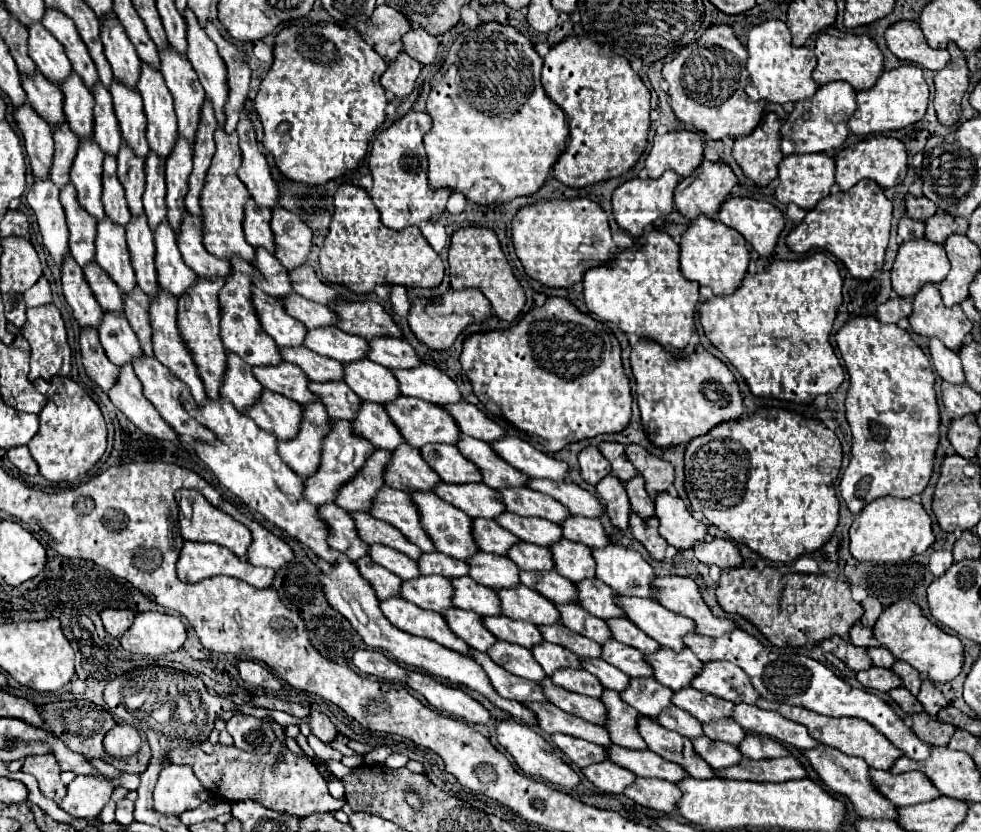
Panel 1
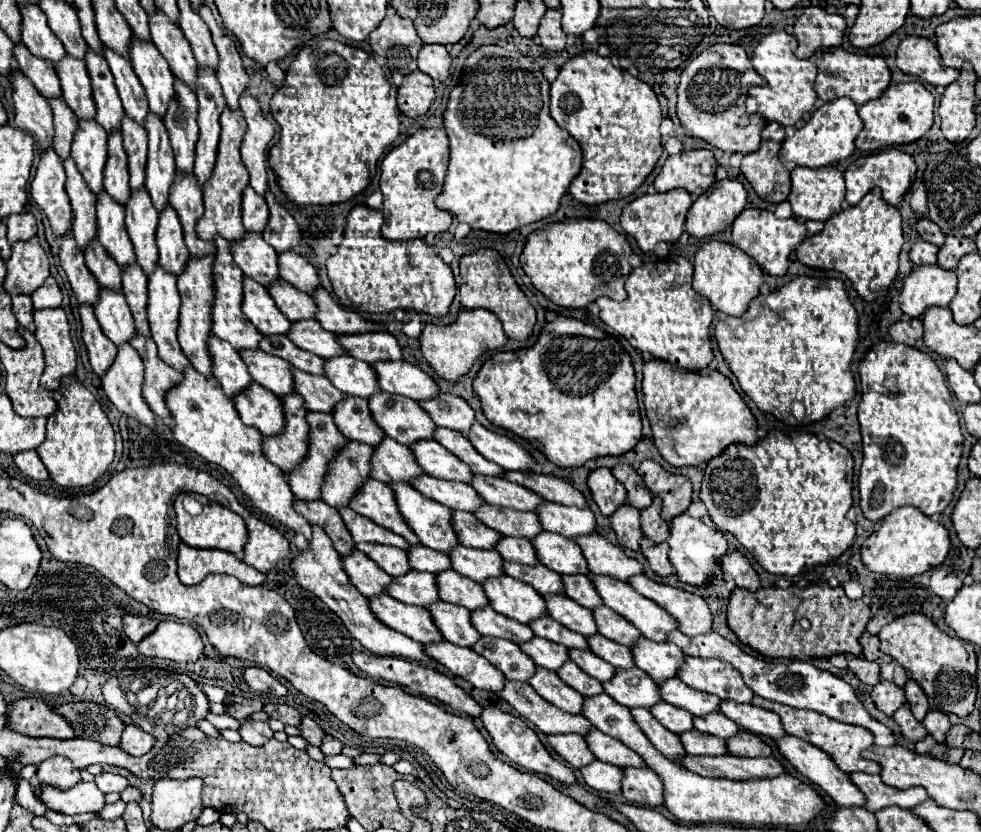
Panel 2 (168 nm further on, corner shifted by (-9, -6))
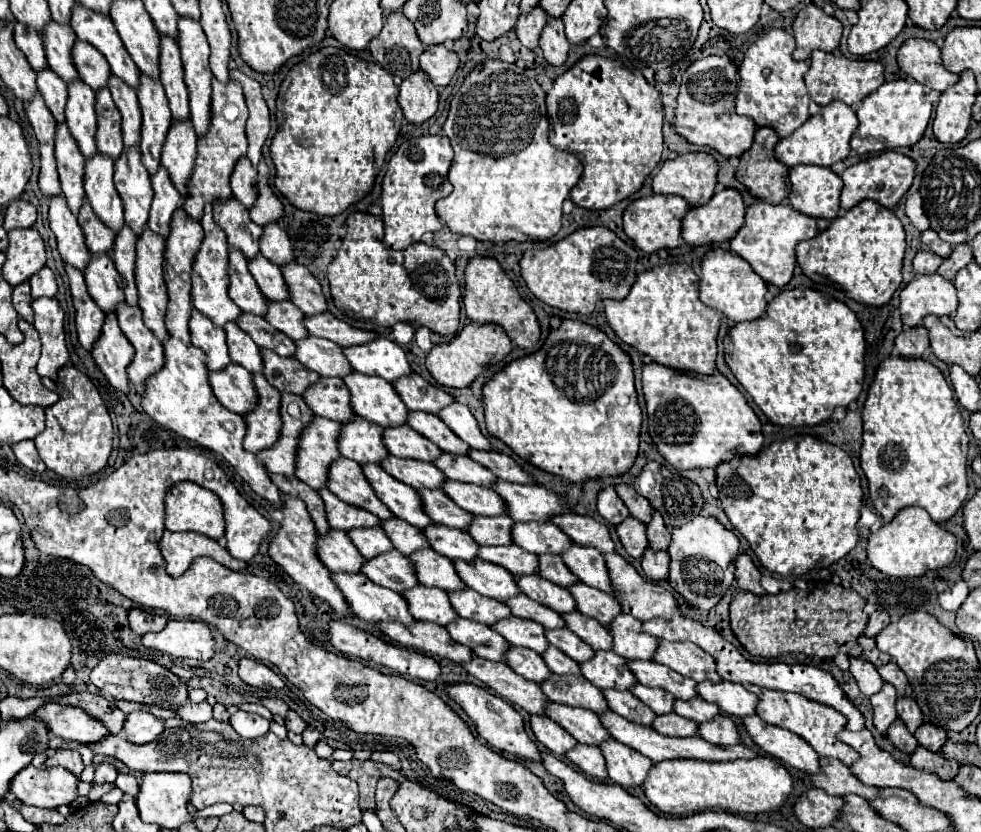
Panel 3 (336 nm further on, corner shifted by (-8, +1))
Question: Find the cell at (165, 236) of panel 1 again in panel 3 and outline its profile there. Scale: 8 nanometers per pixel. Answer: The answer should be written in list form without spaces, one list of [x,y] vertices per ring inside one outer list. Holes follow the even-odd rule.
[[[162,167],[158,169],[156,175],[152,175],[152,187],[154,187],[154,201],[152,201],[148,227],[158,235],[168,237],[174,211],[182,205],[182,197],[174,189],[166,169]]]

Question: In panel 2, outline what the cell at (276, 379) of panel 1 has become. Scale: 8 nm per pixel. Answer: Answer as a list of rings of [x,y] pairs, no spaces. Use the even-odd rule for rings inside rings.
[[[239,350],[243,362],[247,364],[247,370],[253,378],[253,382],[261,384],[269,392],[283,396],[293,394],[293,376],[291,376],[291,364],[285,360],[265,354],[263,350]]]

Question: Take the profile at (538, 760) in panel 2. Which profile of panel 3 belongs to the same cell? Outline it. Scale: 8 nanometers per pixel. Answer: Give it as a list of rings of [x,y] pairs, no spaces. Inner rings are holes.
[[[460,683],[460,685],[450,685],[448,695],[468,713],[468,717],[474,721],[476,731],[480,733],[482,739],[486,739],[492,747],[512,753],[520,759],[530,759],[530,761],[540,761],[540,751],[536,747],[536,743],[528,737],[526,729],[524,729],[524,719],[522,715],[504,699],[472,685],[472,683]]]

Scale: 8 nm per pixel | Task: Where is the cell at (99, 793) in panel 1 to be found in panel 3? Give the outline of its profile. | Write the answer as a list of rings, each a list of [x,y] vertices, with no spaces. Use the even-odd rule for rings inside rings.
[[[28,765],[14,777],[10,793],[26,805],[54,809],[58,805],[70,805],[78,797],[80,777],[62,767],[32,767]]]

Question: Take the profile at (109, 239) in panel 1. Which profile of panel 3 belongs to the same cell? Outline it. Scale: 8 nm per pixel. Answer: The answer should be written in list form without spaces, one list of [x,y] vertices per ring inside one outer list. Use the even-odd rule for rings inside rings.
[[[96,153],[96,157],[86,161],[84,187],[86,187],[86,199],[92,205],[98,219],[114,233],[120,233],[120,229],[124,227],[124,217],[122,217],[124,207],[114,187],[112,173],[114,173],[114,161],[106,155]]]

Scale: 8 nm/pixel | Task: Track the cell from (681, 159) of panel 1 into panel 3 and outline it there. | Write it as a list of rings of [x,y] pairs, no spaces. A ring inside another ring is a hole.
[[[704,151],[684,153],[662,163],[652,179],[654,193],[680,195],[692,207],[710,201],[716,189],[718,161]]]

